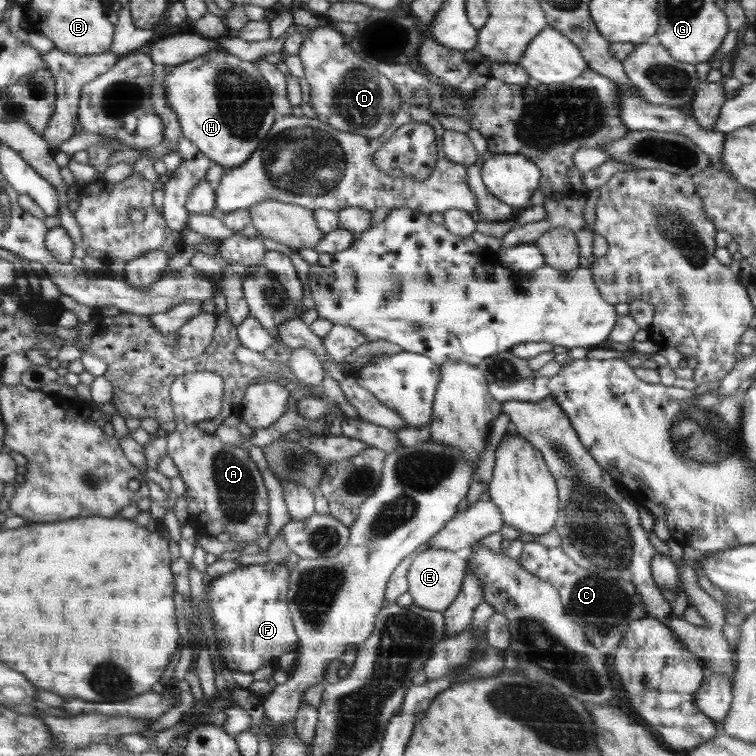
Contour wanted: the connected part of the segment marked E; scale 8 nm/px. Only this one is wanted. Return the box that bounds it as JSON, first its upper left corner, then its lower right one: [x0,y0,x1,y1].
[407,547,470,611]

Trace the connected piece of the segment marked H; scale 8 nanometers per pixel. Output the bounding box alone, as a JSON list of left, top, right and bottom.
[162,50,278,169]

